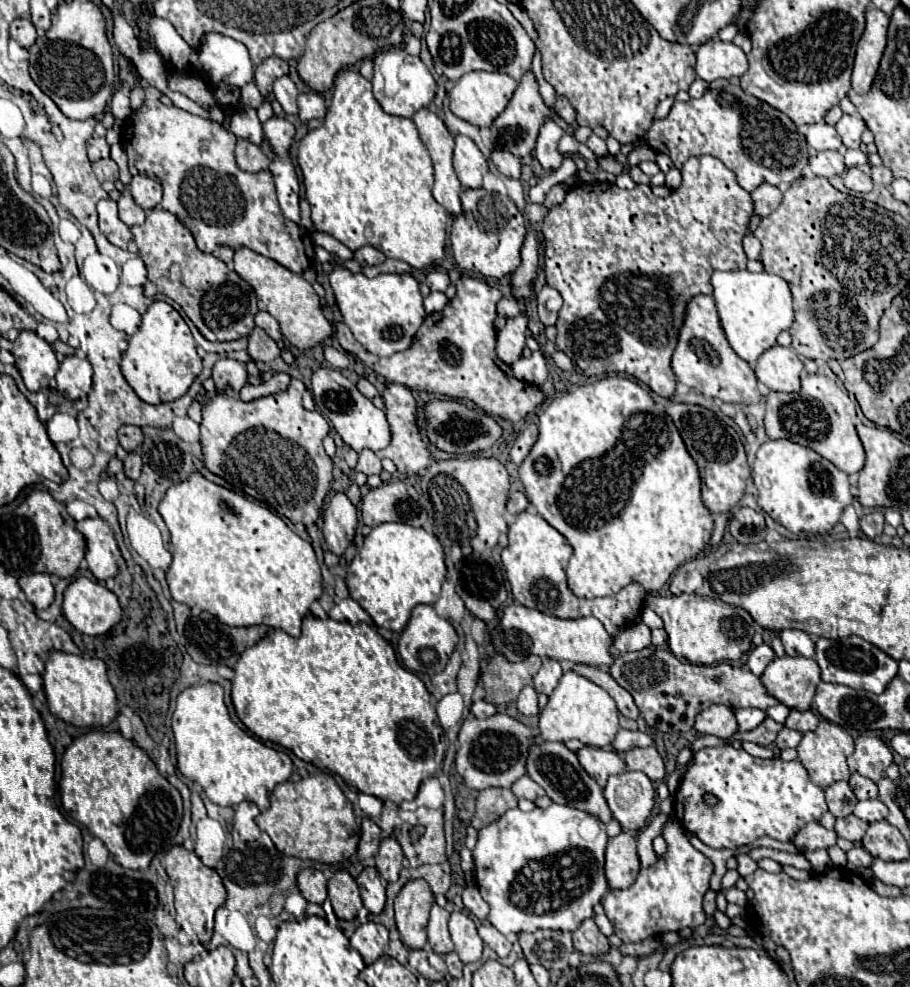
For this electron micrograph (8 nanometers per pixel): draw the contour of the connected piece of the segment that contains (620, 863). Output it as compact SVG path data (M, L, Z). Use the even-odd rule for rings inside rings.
M622 831L620 835L608 839L606 847L606 879L612 889L626 889L634 883L640 871L640 861L636 855L636 837Z

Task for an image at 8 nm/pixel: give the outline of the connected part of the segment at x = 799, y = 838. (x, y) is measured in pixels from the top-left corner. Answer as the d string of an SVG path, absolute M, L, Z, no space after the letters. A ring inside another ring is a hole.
M808 823L796 835L794 845L800 849L828 849L830 845L836 843L836 837L838 837L836 831L830 831L820 823Z

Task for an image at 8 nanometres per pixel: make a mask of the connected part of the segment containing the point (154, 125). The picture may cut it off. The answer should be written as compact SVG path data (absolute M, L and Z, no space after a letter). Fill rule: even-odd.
M146 85L144 91L144 105L124 121L122 147L126 151L128 145L130 165L140 173L160 179L164 187L160 205L190 229L202 253L214 253L220 247L234 251L248 247L300 275L310 265L300 237L302 229L292 221L286 223L278 207L270 171L246 173L238 169L234 159L234 133L216 121L202 119L174 105L162 105L162 93L152 85Z

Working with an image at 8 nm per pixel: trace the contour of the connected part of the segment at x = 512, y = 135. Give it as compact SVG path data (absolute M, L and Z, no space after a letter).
M526 71L522 75L522 79L518 81L518 87L508 103L508 107L504 109L502 115L498 115L498 119L494 119L490 131L492 131L492 139L494 139L494 145L500 147L500 149L510 149L512 153L516 153L518 157L526 157L532 153L534 145L536 145L536 137L538 137L538 131L540 127L552 119L558 125L569 125L558 115L551 112L548 109L548 105L544 103L542 95L540 95L540 85L536 81L536 75L534 71Z

